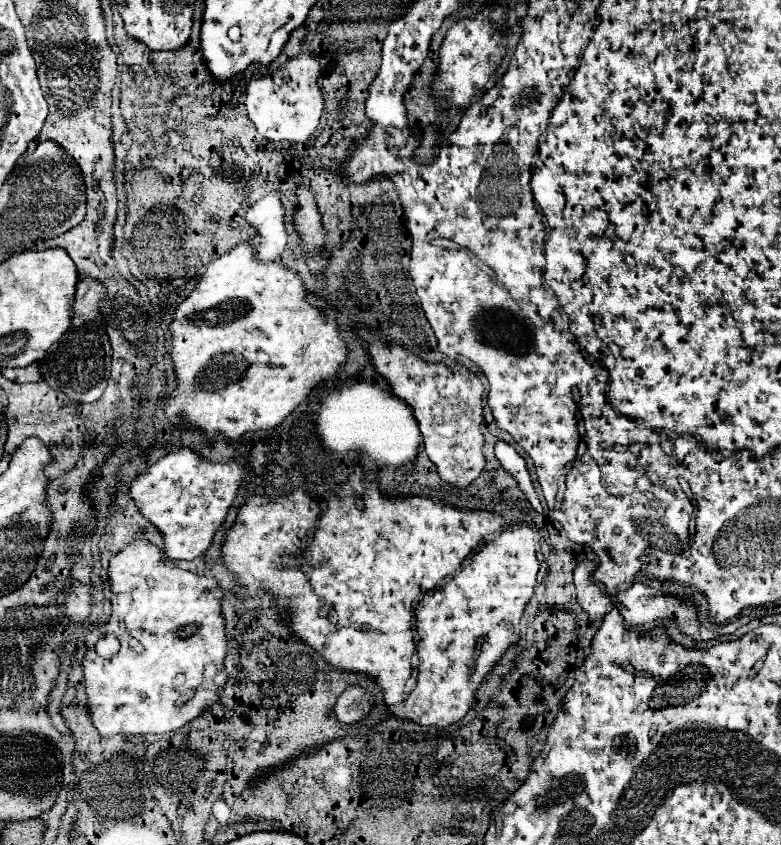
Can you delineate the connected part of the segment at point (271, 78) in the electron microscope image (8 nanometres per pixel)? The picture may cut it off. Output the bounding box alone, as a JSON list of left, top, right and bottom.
[246,54,324,142]

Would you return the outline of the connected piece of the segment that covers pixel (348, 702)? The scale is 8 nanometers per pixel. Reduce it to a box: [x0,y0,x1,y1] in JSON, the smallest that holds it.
[336,686,372,724]

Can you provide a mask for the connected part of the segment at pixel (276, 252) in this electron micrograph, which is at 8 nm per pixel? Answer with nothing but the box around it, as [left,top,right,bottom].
[244,192,286,262]

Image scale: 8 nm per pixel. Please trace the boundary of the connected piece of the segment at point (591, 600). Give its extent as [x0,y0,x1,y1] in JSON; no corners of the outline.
[574,562,614,620]

